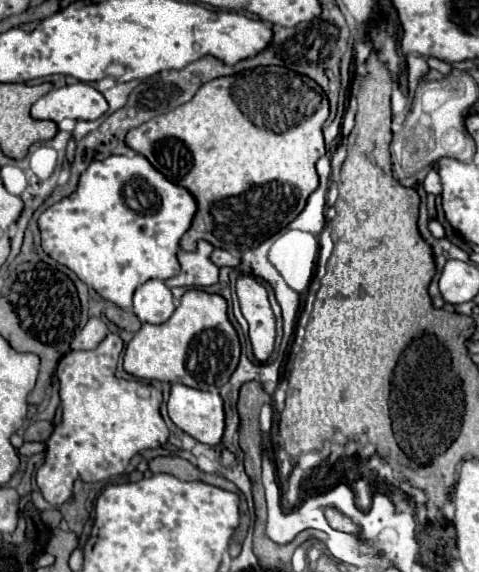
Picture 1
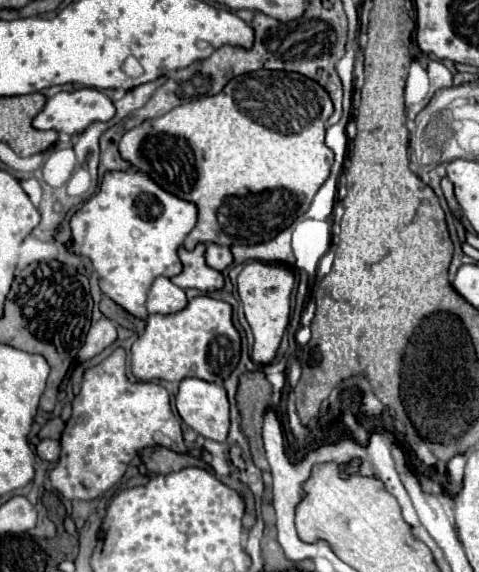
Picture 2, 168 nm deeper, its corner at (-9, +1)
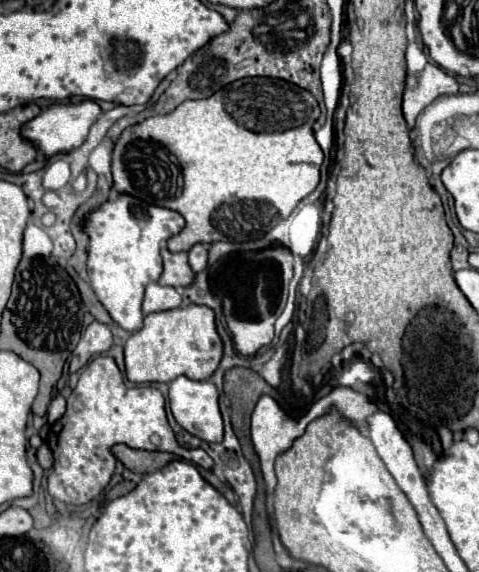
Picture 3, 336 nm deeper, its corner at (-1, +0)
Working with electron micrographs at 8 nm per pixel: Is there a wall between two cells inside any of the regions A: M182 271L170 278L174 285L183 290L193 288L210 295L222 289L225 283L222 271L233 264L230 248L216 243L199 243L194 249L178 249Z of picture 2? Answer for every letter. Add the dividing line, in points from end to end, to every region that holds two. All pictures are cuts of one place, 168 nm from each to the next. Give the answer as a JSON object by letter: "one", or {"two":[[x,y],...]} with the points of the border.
{"A":{"two":[[205,244],[205,263],[220,272]]}}

